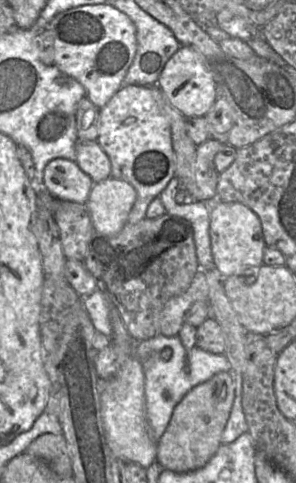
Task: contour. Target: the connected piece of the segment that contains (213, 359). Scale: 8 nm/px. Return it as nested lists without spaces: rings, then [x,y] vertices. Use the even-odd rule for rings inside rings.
[[[158,334],[148,340],[134,342],[134,356],[143,364],[146,420],[150,435],[156,443],[166,431],[175,406],[193,387],[210,380],[219,372],[231,371],[231,365],[224,354],[212,354],[198,346],[188,350],[178,335],[166,337]],[[165,348],[172,350],[172,356],[168,361],[160,357],[160,352]]]

